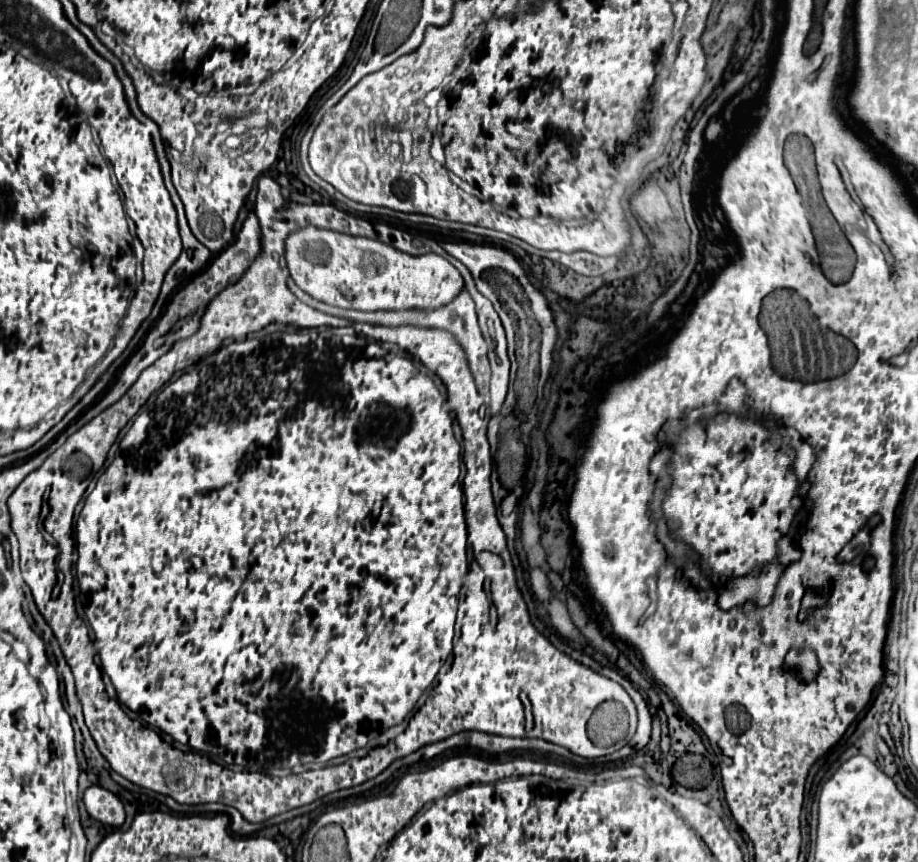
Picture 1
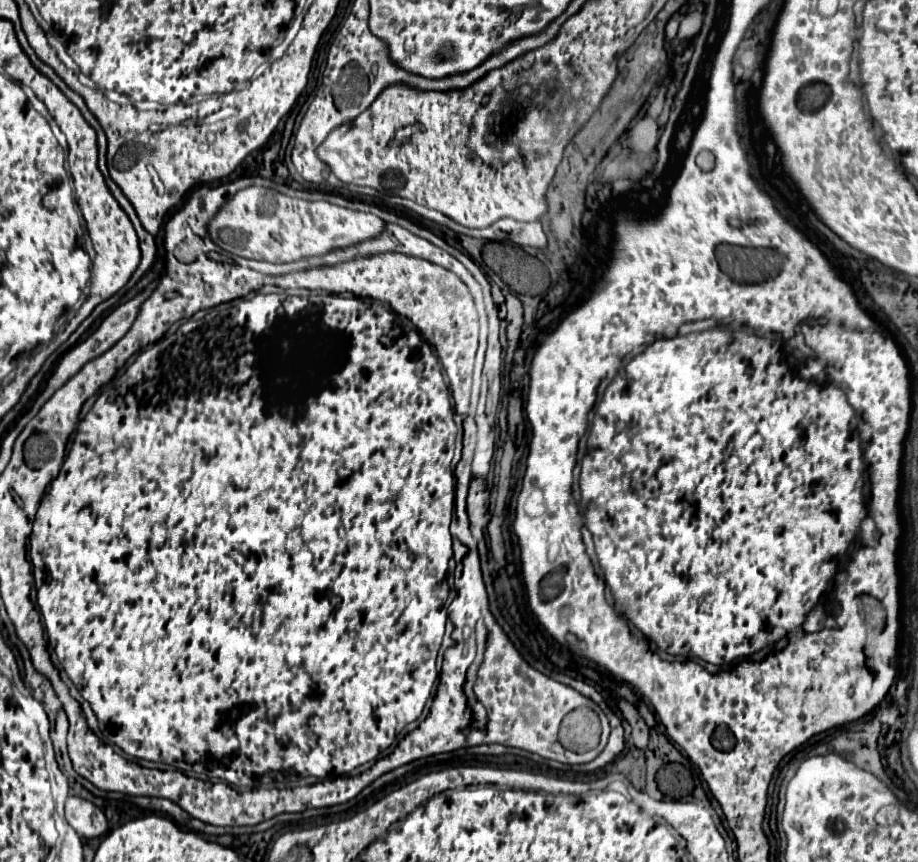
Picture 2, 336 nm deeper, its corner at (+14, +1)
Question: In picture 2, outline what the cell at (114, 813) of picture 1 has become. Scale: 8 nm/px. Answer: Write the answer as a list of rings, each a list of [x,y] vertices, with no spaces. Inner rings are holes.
[[[71,796],[65,802],[65,818],[75,828],[81,838],[99,838],[107,832],[107,818],[105,814],[91,802]]]

